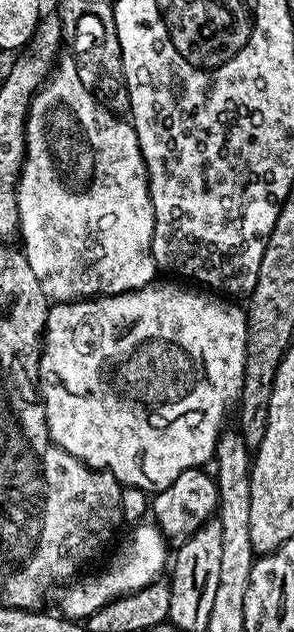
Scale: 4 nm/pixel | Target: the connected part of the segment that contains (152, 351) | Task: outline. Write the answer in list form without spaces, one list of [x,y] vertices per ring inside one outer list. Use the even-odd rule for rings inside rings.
[[[152,282],[136,292],[122,292],[116,296],[97,296],[90,300],[52,303],[47,310],[47,327],[43,333],[37,373],[39,398],[43,401],[51,441],[60,444],[81,463],[113,473],[120,485],[142,488],[152,493],[165,490],[165,486],[169,486],[169,482],[173,482],[177,474],[190,468],[202,468],[204,463],[214,457],[215,447],[225,428],[223,415],[227,412],[227,404],[234,405],[243,388],[247,341],[247,314],[242,303],[219,294],[211,295],[191,286],[178,288],[175,284],[159,283]]]

